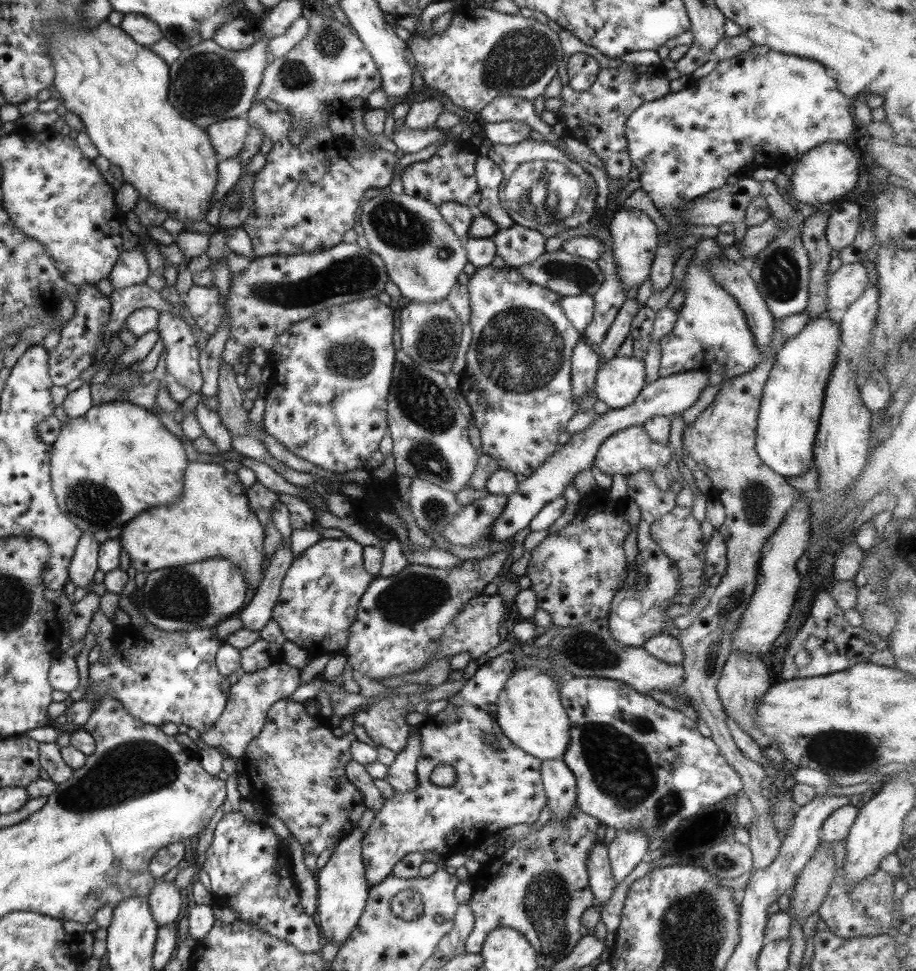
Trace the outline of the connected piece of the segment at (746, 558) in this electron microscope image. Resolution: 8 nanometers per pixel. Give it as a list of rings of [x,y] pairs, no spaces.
[[[772,358],[763,359],[751,372],[724,379],[713,402],[683,428],[681,444],[683,455],[697,463],[697,468],[711,481],[711,488],[719,489],[717,498],[725,509],[724,521],[717,529],[726,546],[726,569],[719,583],[707,593],[706,605],[696,618],[676,636],[683,653],[680,662],[683,673],[681,692],[696,710],[710,730],[710,739],[715,743],[722,759],[737,773],[742,791],[751,803],[754,815],[745,827],[749,834],[747,843],[752,854],[752,868],[767,868],[777,856],[781,839],[776,835],[772,819],[768,815],[770,800],[761,795],[761,780],[765,772],[761,765],[749,760],[735,746],[725,726],[726,714],[717,696],[716,685],[722,666],[731,652],[730,634],[736,627],[741,613],[749,604],[756,585],[760,549],[765,540],[779,528],[785,511],[792,506],[803,492],[789,486],[785,478],[772,472],[762,464],[755,453],[755,432],[759,402],[763,385],[772,367]]]

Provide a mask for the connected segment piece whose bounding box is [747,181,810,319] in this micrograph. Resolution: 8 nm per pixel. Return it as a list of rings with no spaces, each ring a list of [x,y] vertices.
[[[763,181],[762,193],[765,205],[769,209],[769,216],[774,220],[778,233],[768,245],[761,249],[747,266],[750,277],[753,279],[757,290],[765,301],[767,310],[775,319],[781,319],[790,314],[800,313],[808,301],[808,272],[809,263],[805,249],[800,241],[800,216],[776,192],[771,181]]]

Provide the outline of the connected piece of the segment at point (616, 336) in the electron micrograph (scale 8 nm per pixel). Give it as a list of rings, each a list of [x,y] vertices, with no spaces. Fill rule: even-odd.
[[[625,299],[625,302],[619,308],[613,322],[611,322],[610,327],[607,329],[605,336],[603,336],[602,341],[597,345],[599,349],[597,356],[600,358],[600,362],[609,360],[616,355],[616,351],[629,332],[629,324],[631,324],[631,320],[633,320],[637,310],[635,299]]]

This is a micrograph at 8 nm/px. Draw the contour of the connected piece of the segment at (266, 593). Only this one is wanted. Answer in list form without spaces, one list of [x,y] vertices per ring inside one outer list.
[[[283,541],[281,546],[271,554],[269,564],[264,568],[260,585],[237,613],[244,629],[260,631],[269,622],[273,605],[277,602],[276,598],[280,593],[282,578],[293,557],[290,548],[287,548]]]

